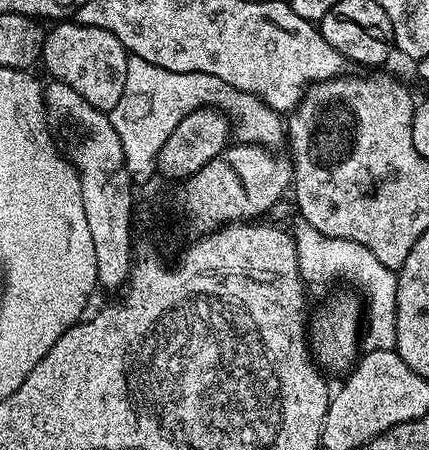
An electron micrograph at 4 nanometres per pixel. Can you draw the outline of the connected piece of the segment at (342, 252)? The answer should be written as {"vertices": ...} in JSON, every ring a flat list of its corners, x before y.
{"vertices":[[301,220,295,222,294,230,292,229,292,237,298,249,298,267,302,272,303,279,322,278,326,284,338,281,351,282,366,297,366,306,364,305,364,329,360,334,361,349,363,351,393,350,396,344,397,273,384,268,384,264,380,264,380,260,376,260,376,256,372,256,372,252,368,248,364,248,364,244,356,244,356,240,340,240,332,236,324,236,324,232,316,232,316,228,312,228,312,224]]}

